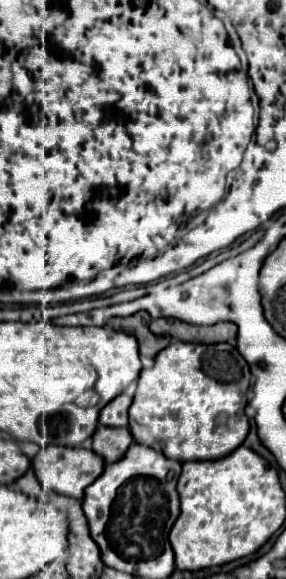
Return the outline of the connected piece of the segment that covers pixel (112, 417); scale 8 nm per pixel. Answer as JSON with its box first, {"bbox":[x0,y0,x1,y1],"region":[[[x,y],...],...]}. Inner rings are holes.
{"bbox":[100,391,132,427],"region":[[[132,391],[120,393],[112,403],[100,411],[100,423],[110,427],[128,427],[128,407],[132,403]]]}

